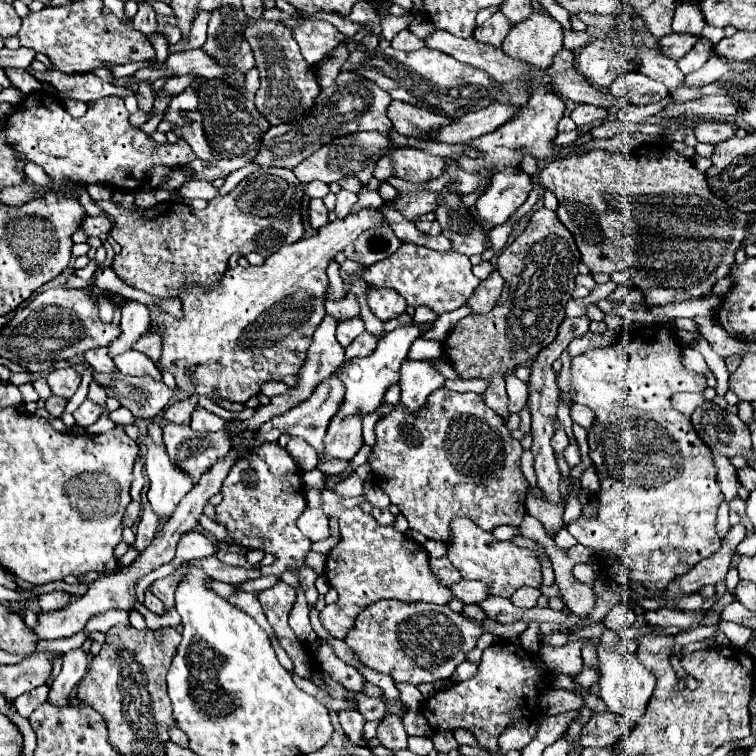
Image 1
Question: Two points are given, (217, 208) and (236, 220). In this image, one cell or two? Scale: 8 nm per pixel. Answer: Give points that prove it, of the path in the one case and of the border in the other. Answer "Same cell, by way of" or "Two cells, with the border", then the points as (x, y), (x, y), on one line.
Same cell, by way of (227, 216)

